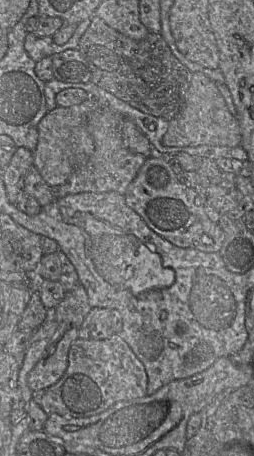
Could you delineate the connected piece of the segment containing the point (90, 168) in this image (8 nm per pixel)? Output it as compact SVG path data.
M99 106L87 116L86 128L93 139L93 152L84 163L75 169L62 187L54 188L57 190L57 198L82 192L125 194L128 186L144 164L146 157L132 152L125 145L124 118L122 114L110 106Z

